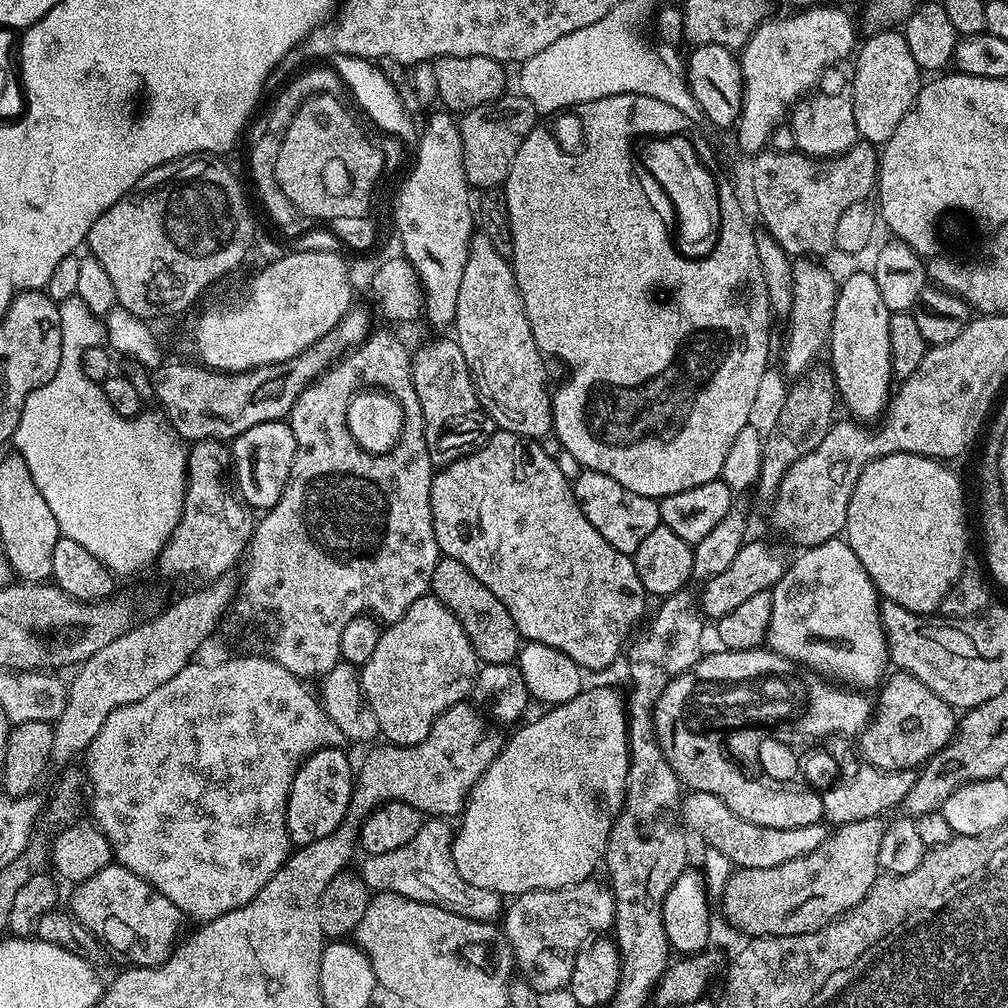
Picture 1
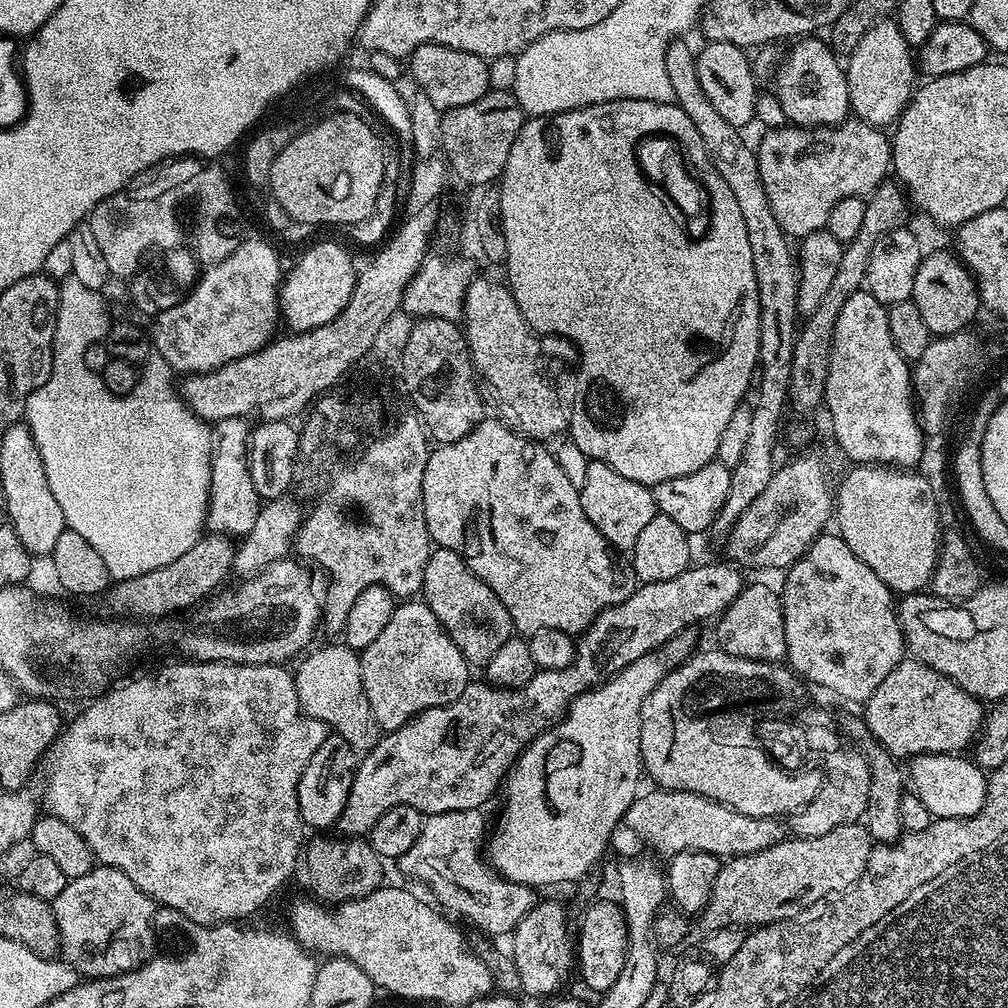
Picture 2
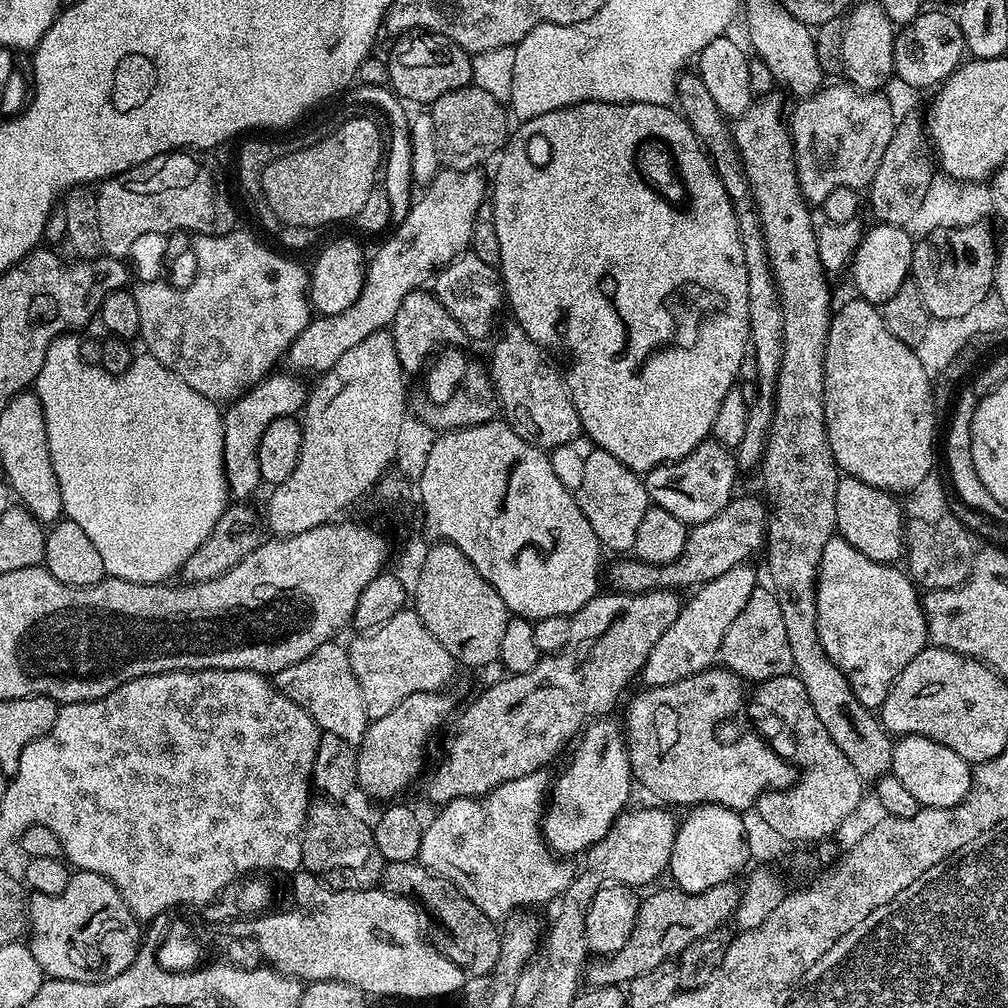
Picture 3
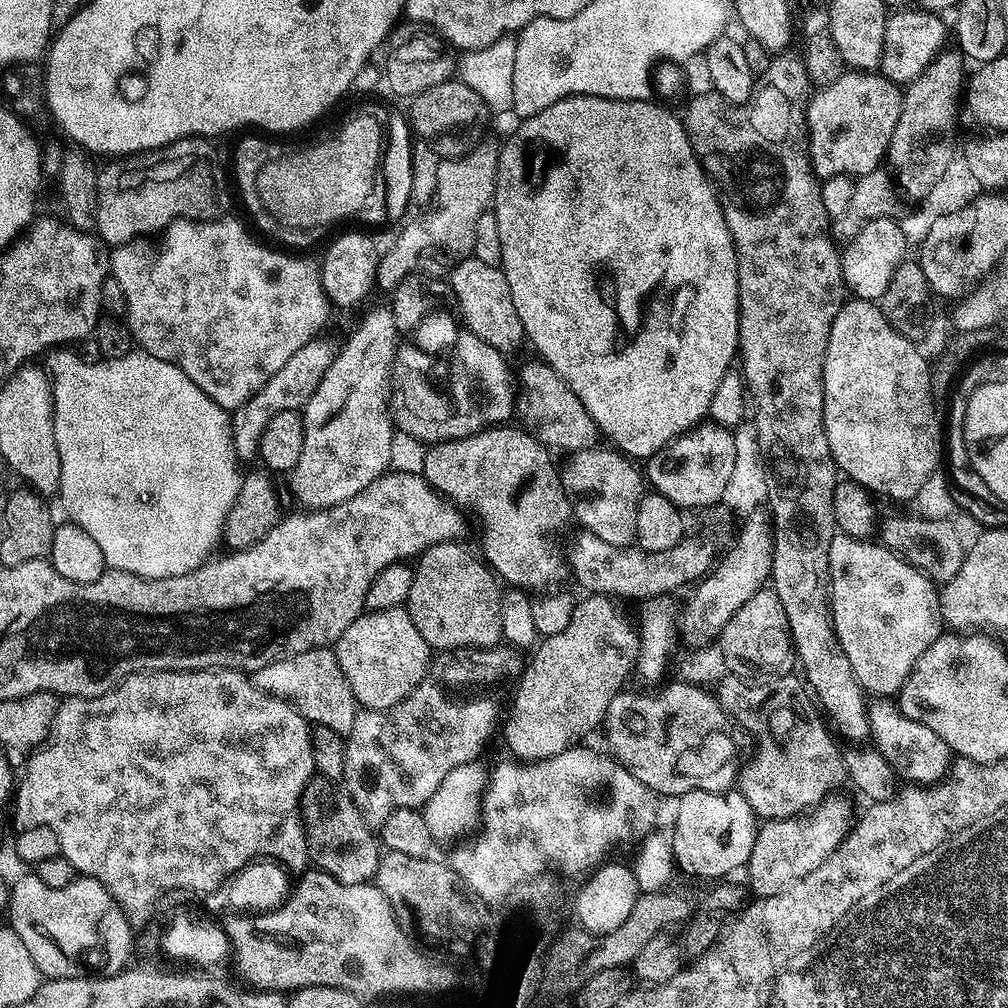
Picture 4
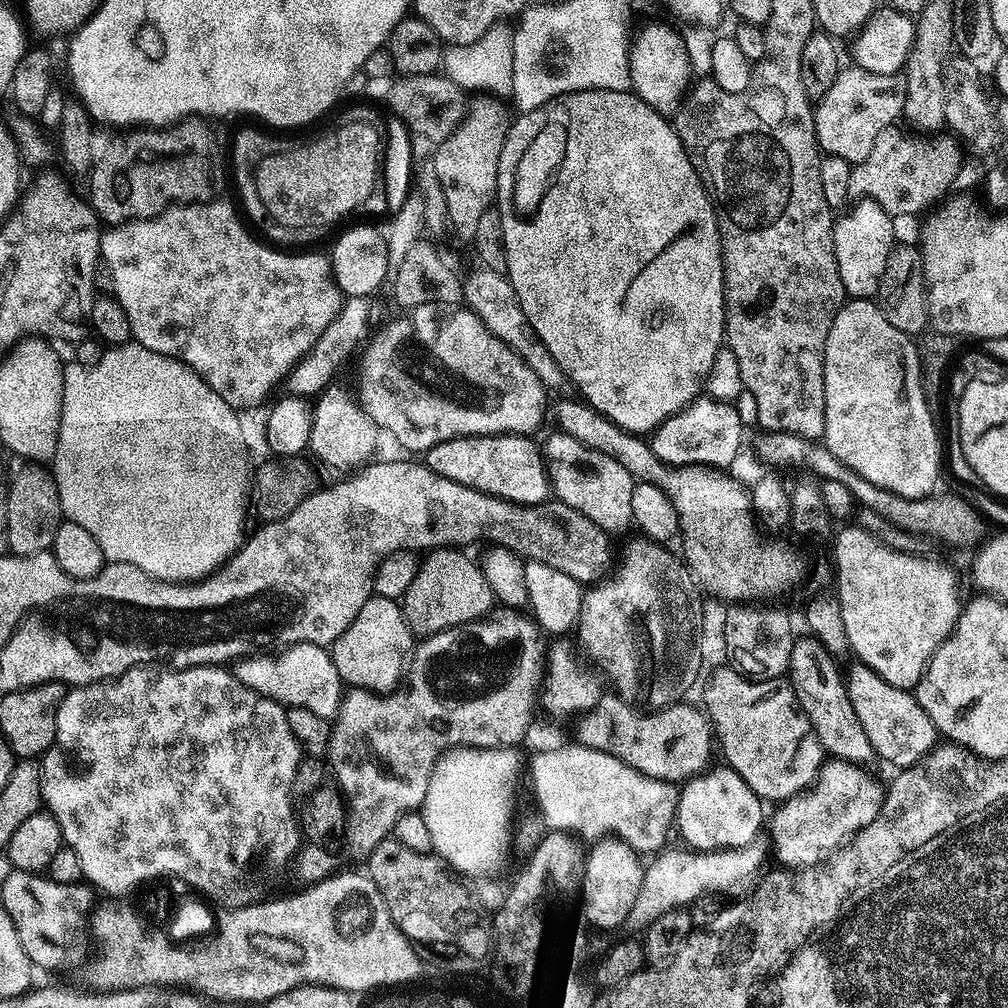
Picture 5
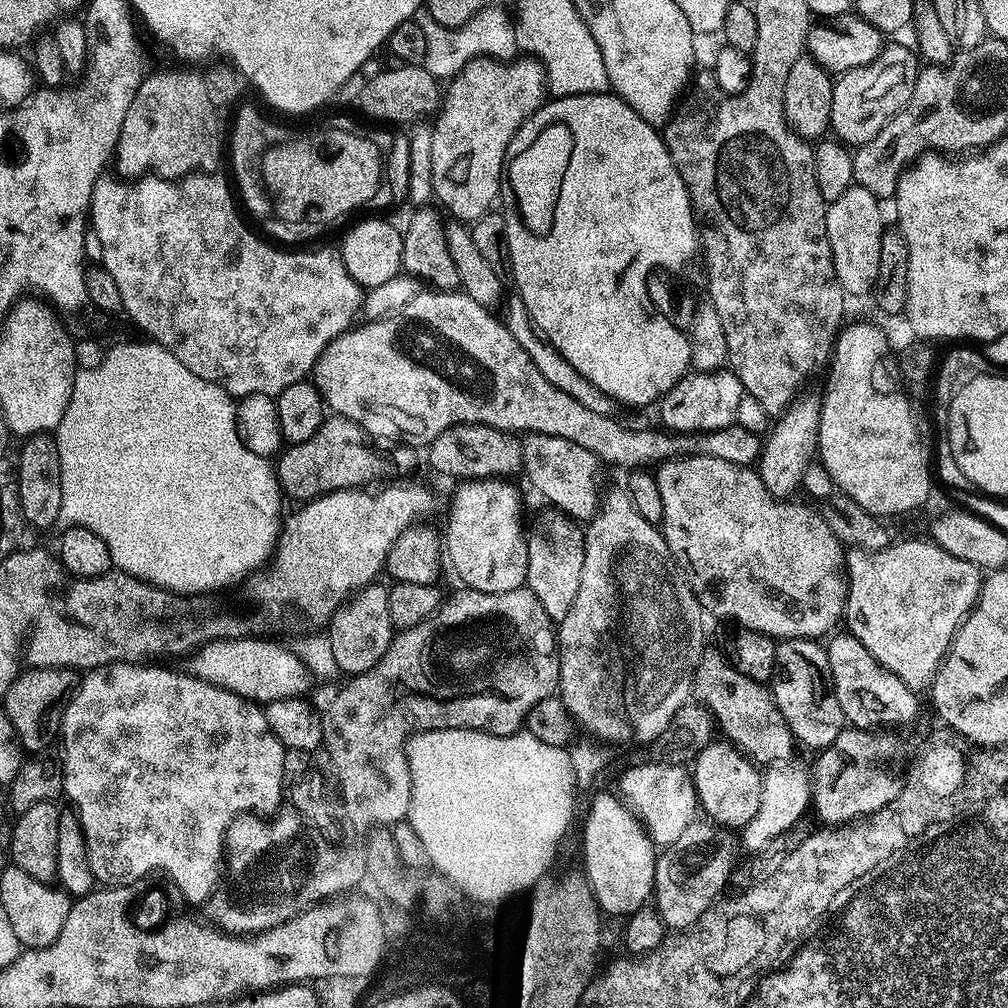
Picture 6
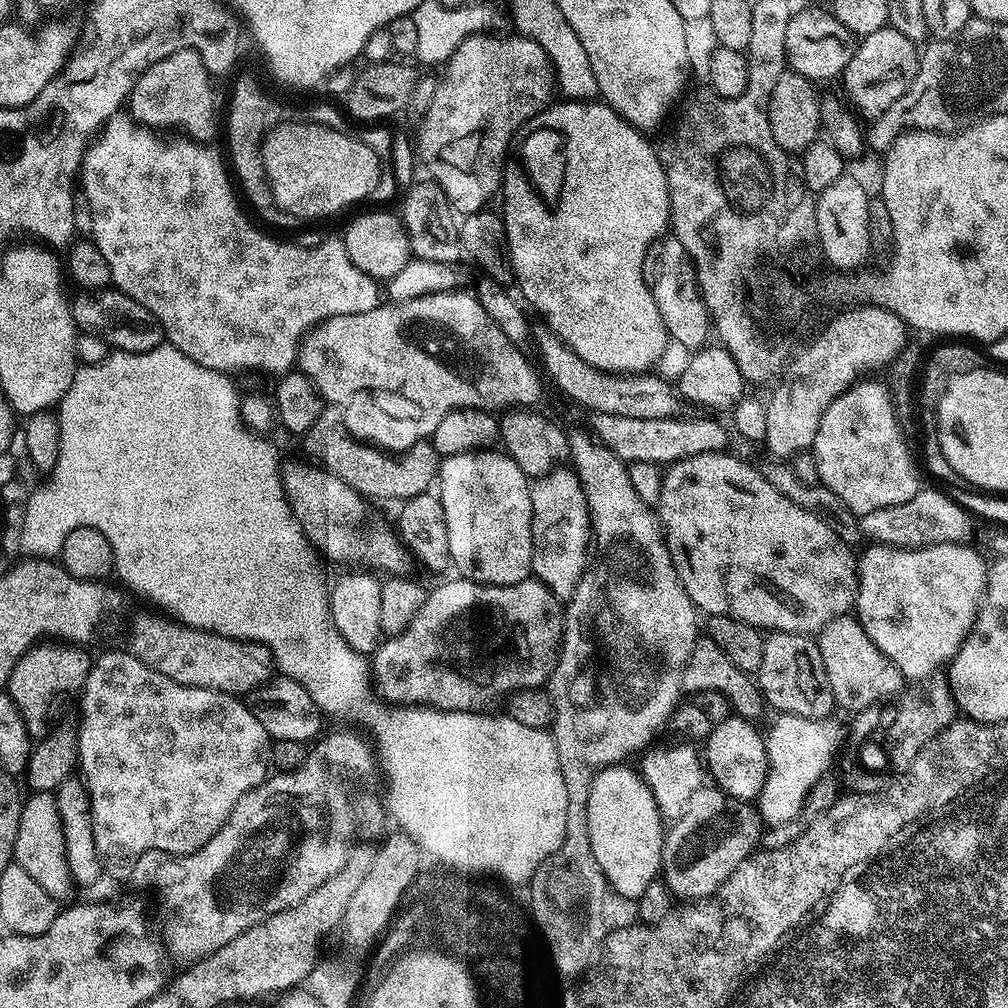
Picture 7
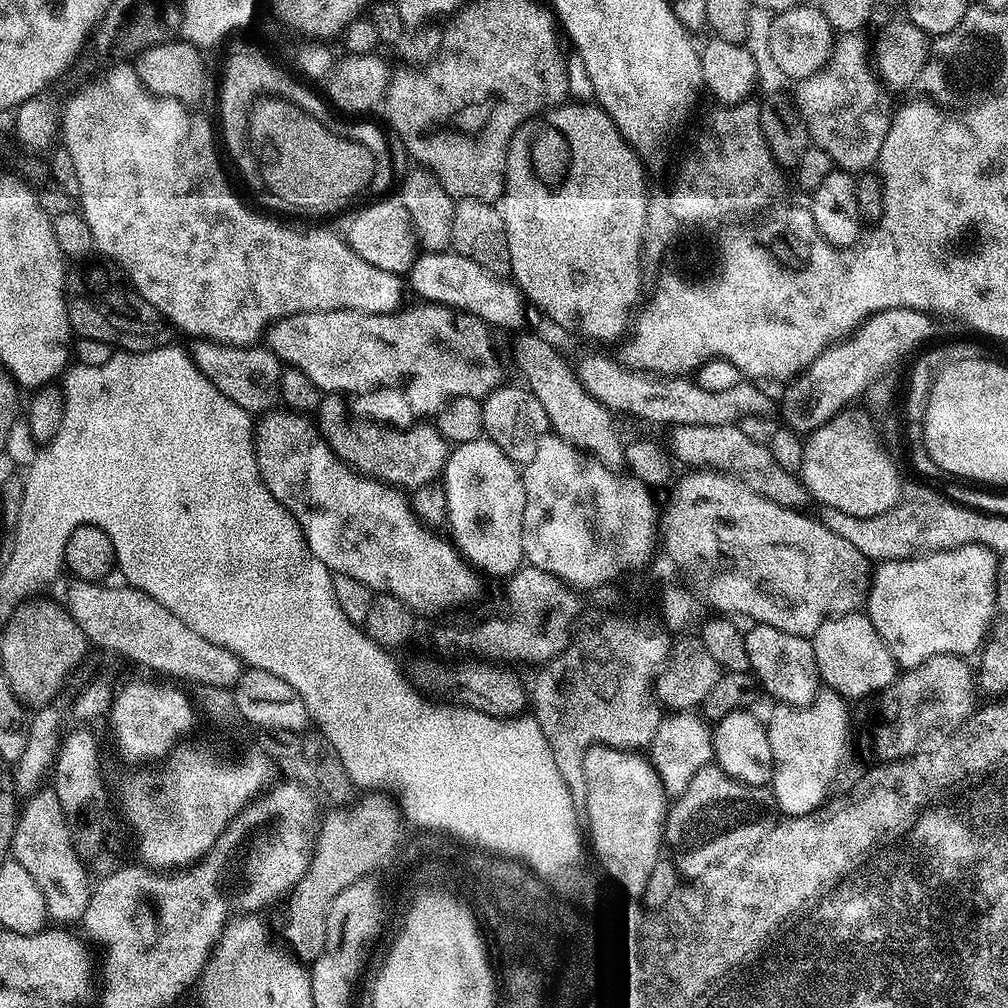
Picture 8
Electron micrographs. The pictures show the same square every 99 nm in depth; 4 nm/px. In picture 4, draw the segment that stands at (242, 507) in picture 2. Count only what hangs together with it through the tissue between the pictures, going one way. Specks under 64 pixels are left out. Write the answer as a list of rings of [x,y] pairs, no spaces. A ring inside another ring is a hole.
[[[319,336],[302,346],[301,350],[298,350],[282,366],[282,369],[266,382],[266,386],[262,386],[262,390],[255,392],[244,405],[231,413],[232,441],[237,457],[241,461],[257,459],[262,430],[266,430],[266,422],[270,422],[270,418],[274,418],[274,414],[300,412],[304,403],[310,398],[310,394],[314,394],[314,390],[318,390],[318,384],[326,370],[330,368],[336,353],[335,345],[332,346],[324,339]]]

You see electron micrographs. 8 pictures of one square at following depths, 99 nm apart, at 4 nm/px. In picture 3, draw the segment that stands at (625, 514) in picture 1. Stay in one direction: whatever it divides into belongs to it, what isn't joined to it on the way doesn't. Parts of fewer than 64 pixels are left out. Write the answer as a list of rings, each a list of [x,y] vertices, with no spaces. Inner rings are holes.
[[[592,450],[580,468],[580,485],[575,485],[574,495],[586,522],[594,526],[594,534],[601,545],[607,551],[609,548],[612,552],[620,552],[616,554],[631,553],[638,526],[642,523],[642,514],[646,514],[650,506],[643,479],[618,462],[614,454]]]

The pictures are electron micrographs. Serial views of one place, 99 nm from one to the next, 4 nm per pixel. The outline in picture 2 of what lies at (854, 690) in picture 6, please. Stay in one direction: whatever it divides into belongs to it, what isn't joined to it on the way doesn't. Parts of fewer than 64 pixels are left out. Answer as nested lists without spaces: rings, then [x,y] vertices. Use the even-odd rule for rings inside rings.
[[[926,754],[925,756],[911,757],[912,776],[910,772],[910,784],[914,787],[914,794],[922,802],[922,806],[926,806],[926,810],[930,810],[930,814],[937,820],[945,820],[946,818],[970,818],[974,814],[978,814],[978,810],[982,810],[982,806],[986,802],[986,794],[988,793],[988,776],[985,769],[976,763],[975,759],[969,758],[964,754]]]

